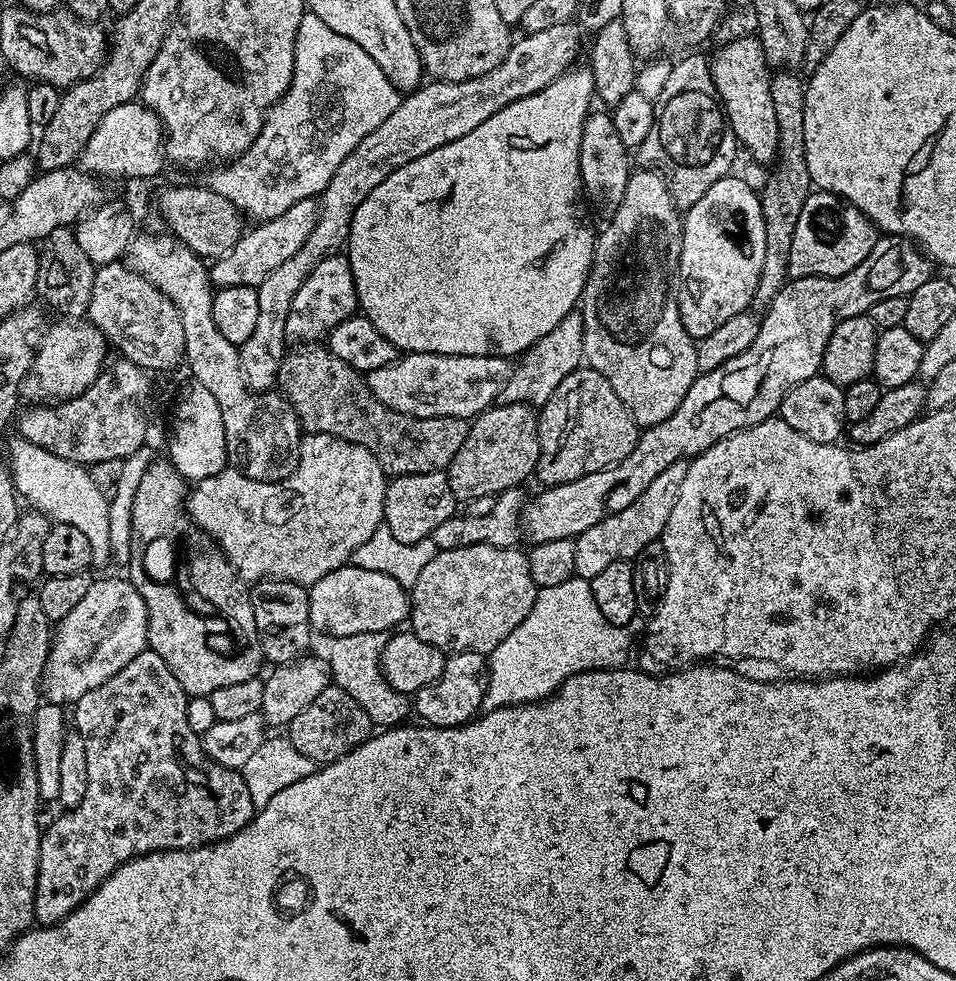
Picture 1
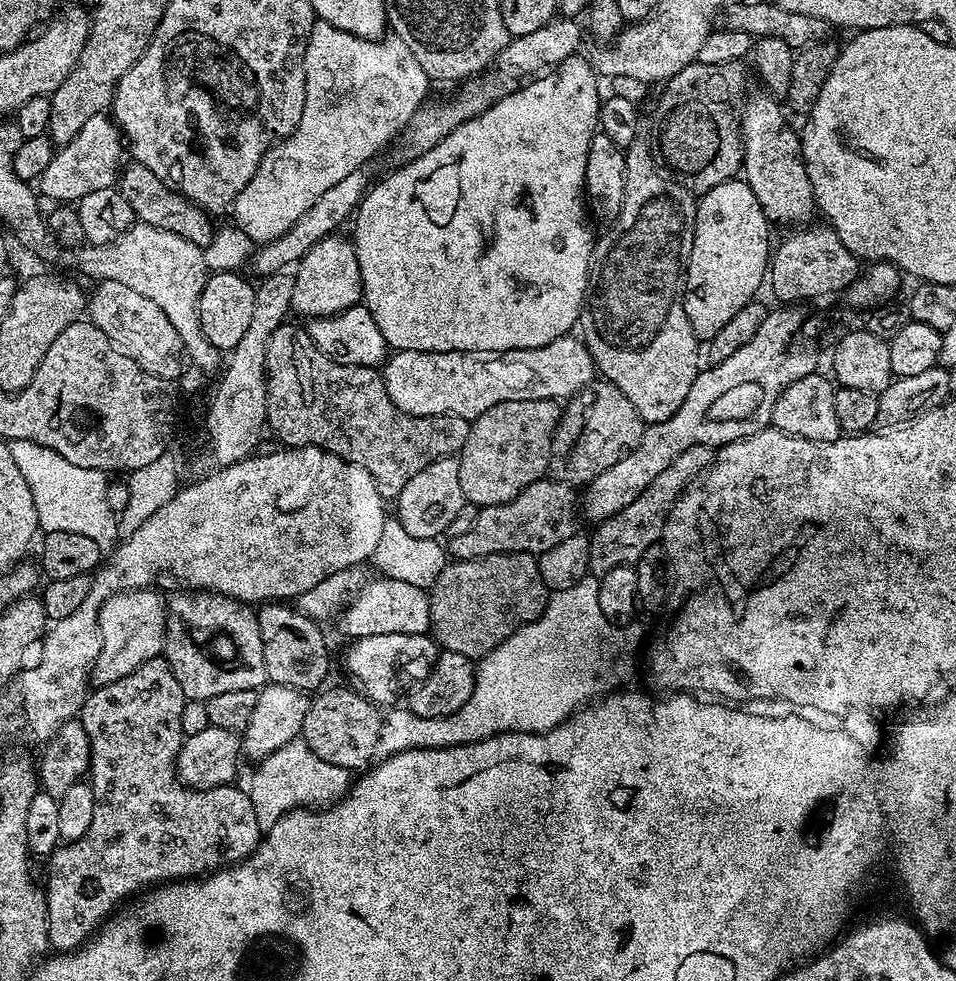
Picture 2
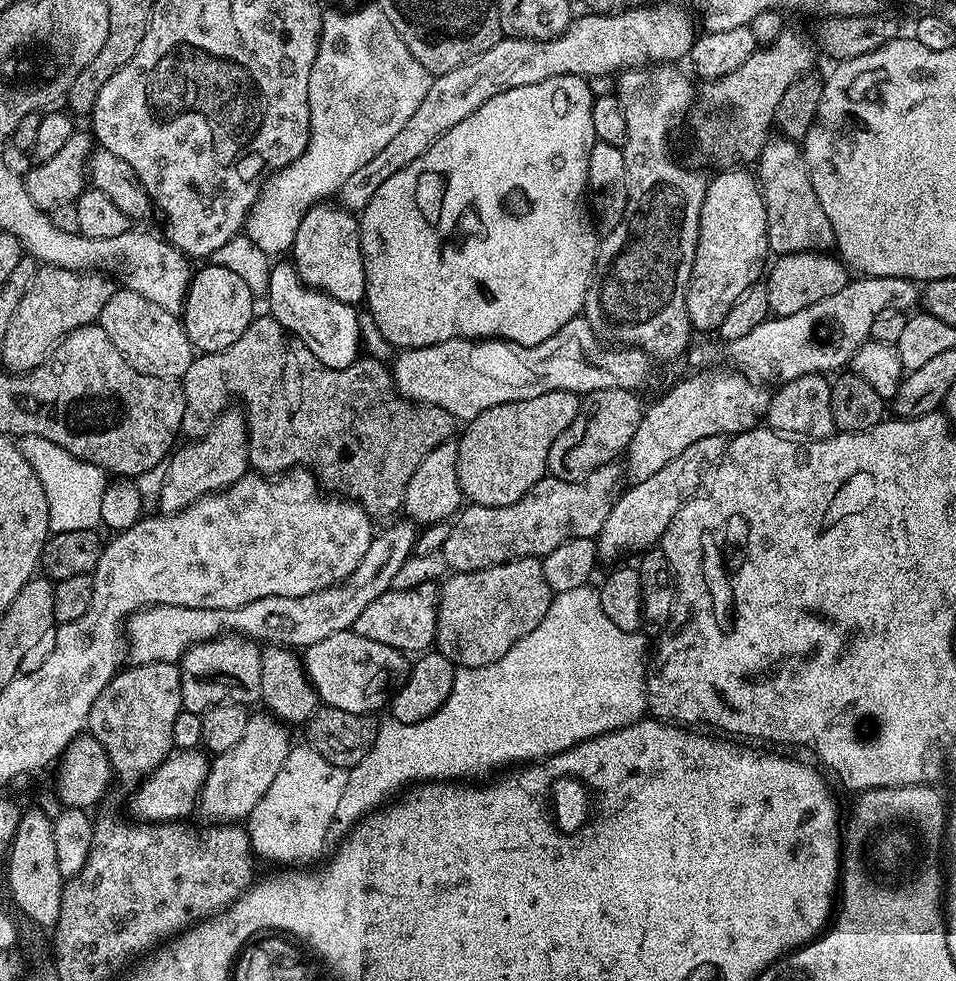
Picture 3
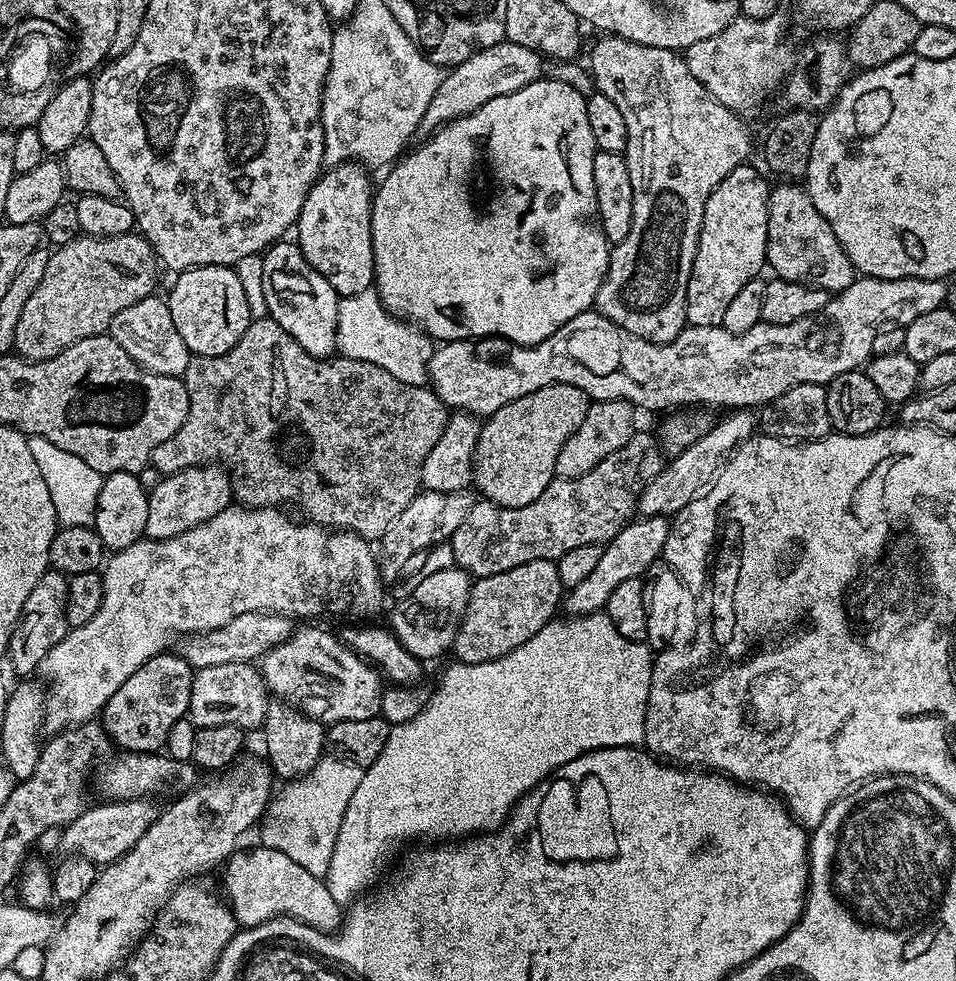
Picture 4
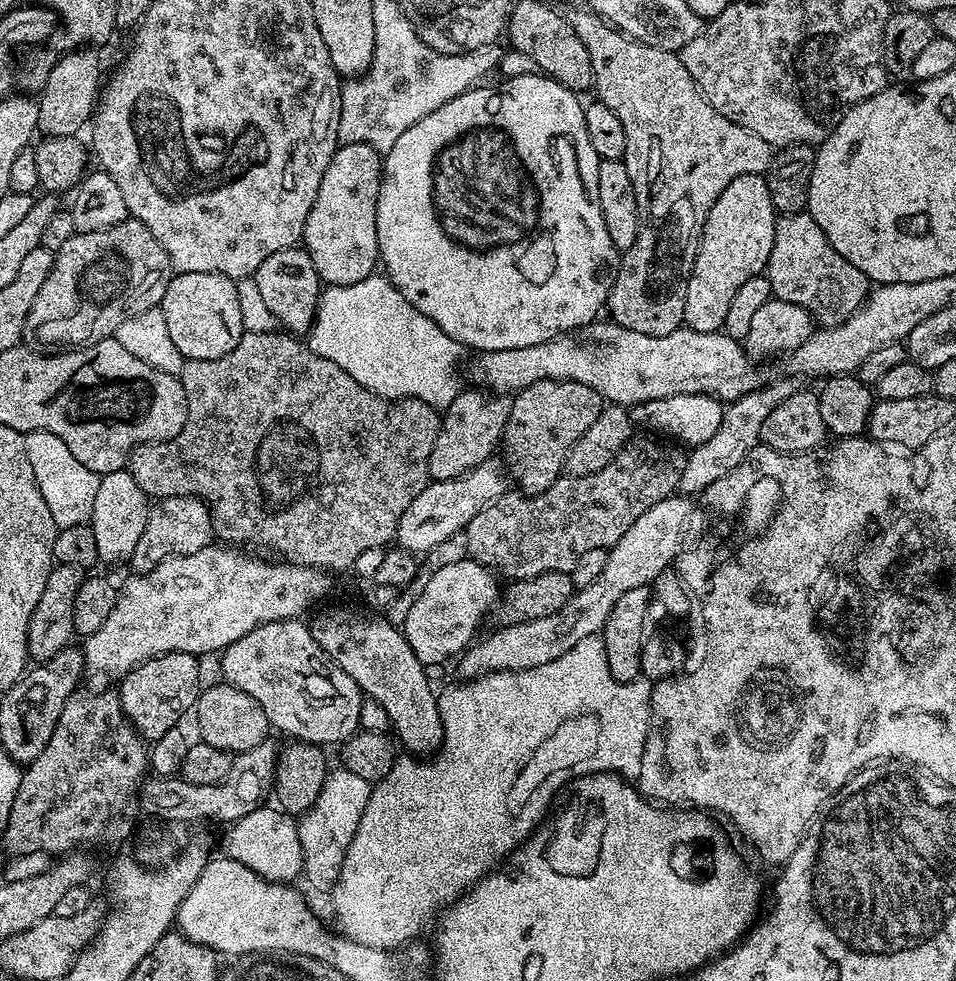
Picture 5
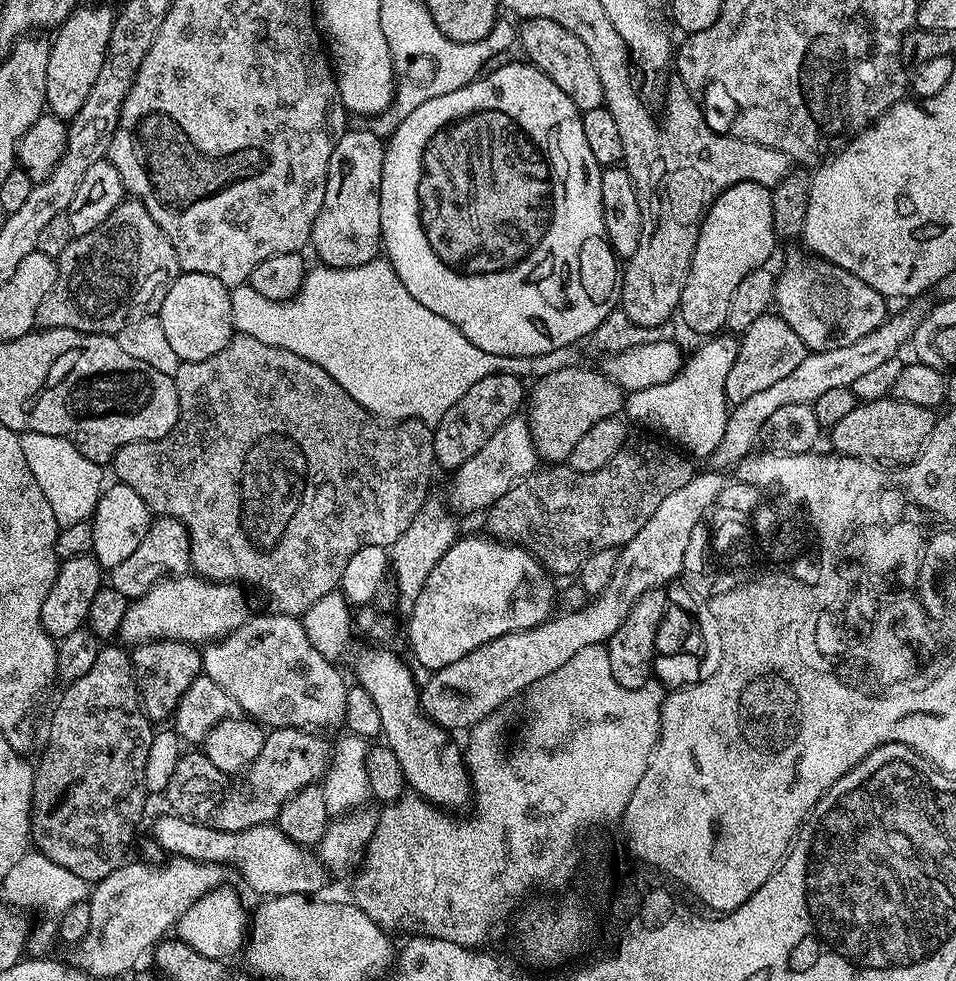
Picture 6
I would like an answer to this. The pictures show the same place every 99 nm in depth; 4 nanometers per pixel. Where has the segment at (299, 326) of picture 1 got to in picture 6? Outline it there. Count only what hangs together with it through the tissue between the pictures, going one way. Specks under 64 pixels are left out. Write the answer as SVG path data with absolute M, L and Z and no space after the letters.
M367 127L356 128L345 131L340 137L340 141L334 146L334 154L330 154L330 170L326 178L326 198L322 198L322 210L318 210L318 218L314 218L314 226L312 227L312 238L310 241L311 251L316 251L316 256L321 265L326 268L353 268L354 266L362 266L366 262L377 259L382 252L382 241L380 238L380 227L382 226L382 206L380 205L380 191L382 190L382 166L384 165L384 149L385 141L377 136L375 132Z

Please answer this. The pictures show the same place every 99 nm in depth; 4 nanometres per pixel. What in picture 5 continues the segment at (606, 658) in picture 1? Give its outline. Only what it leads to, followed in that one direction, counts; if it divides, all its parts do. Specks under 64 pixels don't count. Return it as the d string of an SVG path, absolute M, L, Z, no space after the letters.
M603 635L582 638L578 646L566 650L566 654L562 654L560 658L554 658L552 662L546 662L537 668L517 672L487 672L484 676L477 676L475 680L456 683L460 684L450 685L444 693L441 691L436 701L444 727L444 740L438 751L431 758L417 758L412 754L397 755L386 778L372 784L366 810L362 810L358 830L342 862L342 874L338 874L338 882L331 890L332 908L340 919L343 935L367 948L391 952L415 941L419 937L416 935L431 922L432 916L433 920L439 917L449 904L461 894L467 893L476 881L488 875L501 861L511 857L512 853L545 823L549 815L548 807L551 806L552 799L559 794L563 784L571 785L577 778L588 776L592 772L615 772L625 778L636 778L642 770L642 750L646 750L646 734L650 726L653 681L647 678L615 680L606 662Z

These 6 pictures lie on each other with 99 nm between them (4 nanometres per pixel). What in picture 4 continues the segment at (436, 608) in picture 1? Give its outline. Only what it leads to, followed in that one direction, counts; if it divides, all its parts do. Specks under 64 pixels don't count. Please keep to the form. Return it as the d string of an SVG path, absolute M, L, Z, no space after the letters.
M554 560L526 562L522 566L514 566L514 570L502 570L502 574L490 574L473 579L464 617L460 619L460 625L450 649L451 655L456 655L453 657L461 664L477 664L497 660L510 654L518 646L534 638L534 634L538 634L538 630L542 630L542 626L546 626L549 620L557 615L565 592L564 584L558 578Z

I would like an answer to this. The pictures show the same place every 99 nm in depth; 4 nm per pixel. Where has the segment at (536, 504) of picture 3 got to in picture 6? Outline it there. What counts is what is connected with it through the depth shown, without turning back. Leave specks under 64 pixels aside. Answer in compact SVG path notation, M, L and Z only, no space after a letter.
M640 440L637 444L629 442L614 454L614 458L610 458L606 466L602 466L602 470L593 472L575 472L567 463L544 466L531 472L518 482L518 486L510 486L510 490L506 490L506 494L487 509L487 535L505 544L525 548L553 577L575 577L590 554L598 554L598 550L607 548L619 550L628 544L630 538L650 522L650 514L658 510L662 501L692 480L693 461L683 451L664 444L655 444L652 440Z

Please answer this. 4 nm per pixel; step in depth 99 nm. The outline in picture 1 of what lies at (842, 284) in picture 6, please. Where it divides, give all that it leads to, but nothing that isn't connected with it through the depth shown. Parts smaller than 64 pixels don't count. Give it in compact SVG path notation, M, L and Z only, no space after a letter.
M750 35L731 44L720 44L717 49L710 56L712 81L732 133L743 151L745 148L758 163L771 165L778 150L778 118L774 114L774 102L770 102L772 72L764 48L755 35Z

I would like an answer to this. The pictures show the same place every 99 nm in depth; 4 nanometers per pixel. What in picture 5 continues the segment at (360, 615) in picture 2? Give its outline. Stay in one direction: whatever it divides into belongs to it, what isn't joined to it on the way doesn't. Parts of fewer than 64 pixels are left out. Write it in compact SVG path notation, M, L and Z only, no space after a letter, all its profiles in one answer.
M471 558L454 562L454 566L446 566L438 570L434 578L430 578L426 590L418 594L418 602L414 602L414 607L410 609L410 614L406 614L406 622L402 626L404 637L425 666L459 657L465 647L477 639L478 633L472 628L483 622L488 607L492 603L493 607L498 600L495 579L497 577L489 569Z

